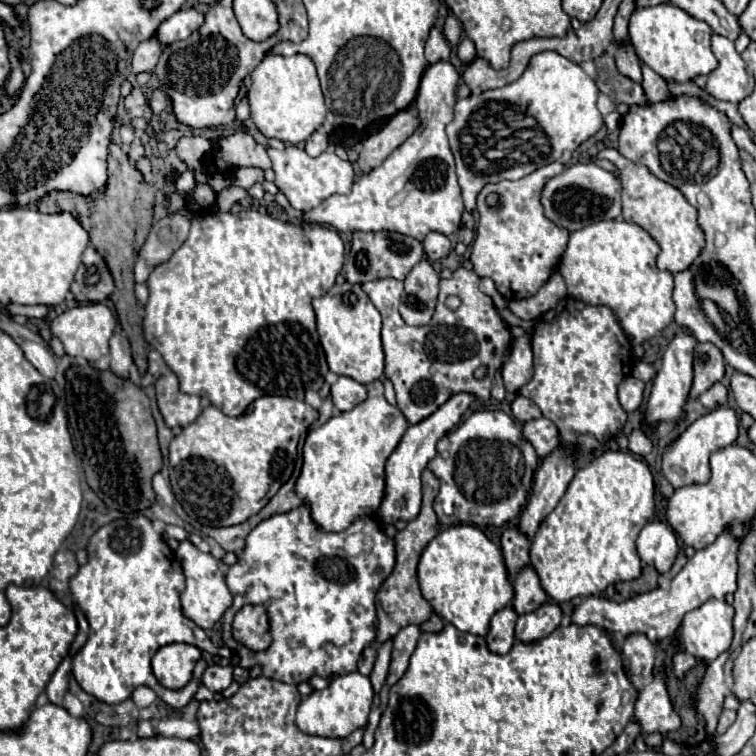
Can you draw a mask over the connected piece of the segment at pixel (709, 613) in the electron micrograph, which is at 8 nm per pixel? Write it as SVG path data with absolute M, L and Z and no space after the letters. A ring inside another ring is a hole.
M715 598L687 612L681 624L685 648L701 660L715 660L733 642L733 616L733 606Z

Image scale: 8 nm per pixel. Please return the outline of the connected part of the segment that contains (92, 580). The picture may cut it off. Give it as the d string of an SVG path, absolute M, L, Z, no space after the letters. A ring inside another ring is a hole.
M137 516L133 520L115 520L107 526L101 526L91 536L87 552L89 552L89 562L81 566L75 578L71 580L73 602L85 614L91 628L85 646L73 658L73 676L87 694L107 704L119 704L127 700L133 688L141 684L157 692L163 690L163 686L157 684L155 676L151 674L151 656L161 646L171 642L197 646L199 650L209 652L211 656L232 657L233 652L229 648L213 646L205 630L197 628L189 618L183 616L179 596L185 588L185 576L183 576L181 564L177 556L171 552L171 548L165 544L161 534L153 530L151 522L145 516Z

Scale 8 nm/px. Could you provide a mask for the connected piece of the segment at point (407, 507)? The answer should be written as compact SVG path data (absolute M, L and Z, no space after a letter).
M457 392L453 394L439 410L435 410L431 416L421 420L415 426L409 426L405 436L401 438L395 452L389 456L385 466L385 500L381 504L381 518L387 524L395 524L397 520L413 520L419 514L421 508L421 472L427 466L427 462L435 456L435 444L439 438L443 438L451 428L455 428L463 416L463 412L469 408L469 404L475 400L473 394Z

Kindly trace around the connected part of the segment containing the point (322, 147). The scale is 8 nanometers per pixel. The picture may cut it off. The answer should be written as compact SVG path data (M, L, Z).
M317 130L317 132L307 140L305 150L307 150L307 154L309 154L309 156L319 156L321 152L325 152L325 150L327 150L327 136L325 136L325 134L321 134L321 132Z

